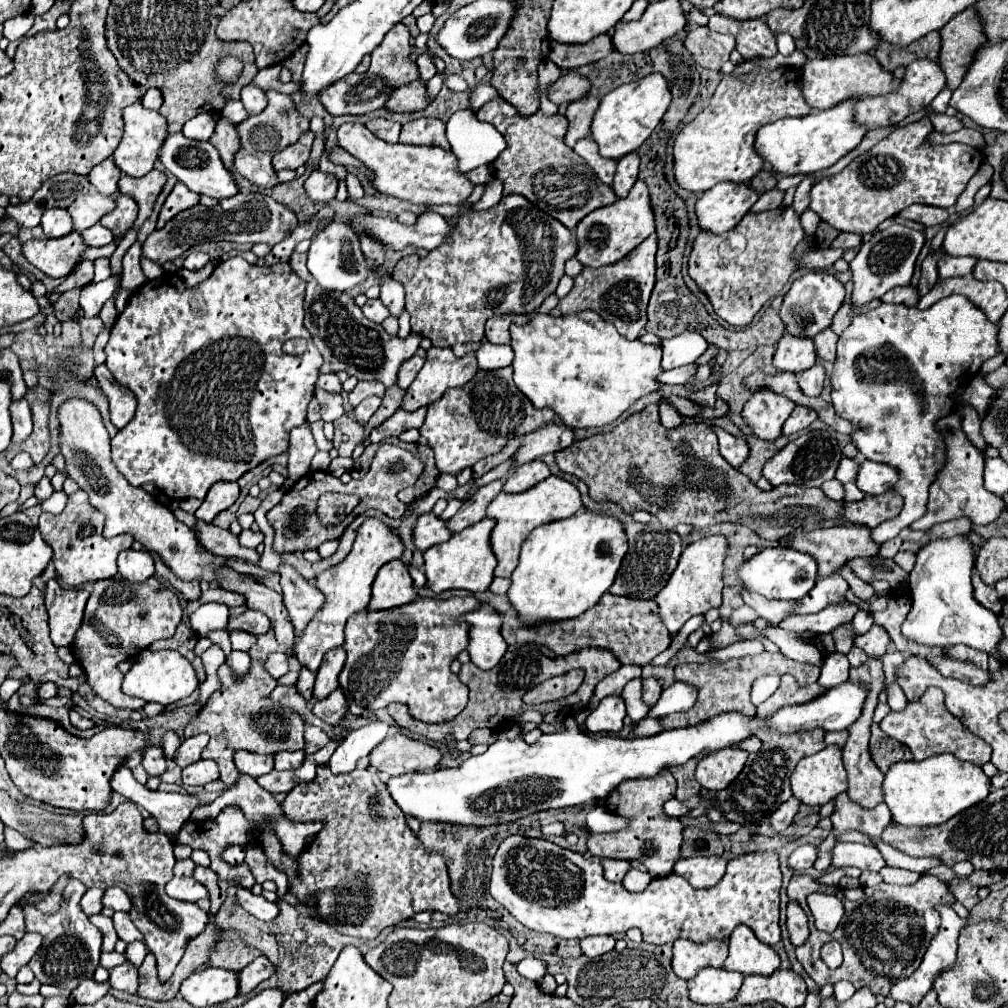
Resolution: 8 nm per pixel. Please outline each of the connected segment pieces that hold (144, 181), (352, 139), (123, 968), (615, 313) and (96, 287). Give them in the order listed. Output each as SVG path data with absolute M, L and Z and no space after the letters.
M152 170L150 174L142 176L142 178L122 176L118 182L118 192L136 200L136 204L140 208L140 224L142 224L150 216L150 212L154 208L154 200L158 198L164 184L166 184L166 174Z
M358 122L342 124L338 128L338 142L348 154L352 154L356 160L360 160L368 172L374 174L374 178L370 178L370 184L380 194L396 196L396 198L408 200L412 204L456 204L456 206L460 206L474 190L474 186L468 182L468 178L458 172L458 168L456 168L458 161L454 162L452 150L442 150L436 146L410 146L410 144L400 144L400 142L388 144L388 142L376 138L364 124L358 124Z
M128 962L116 966L110 970L110 986L122 992L134 994L138 990L138 970L134 966L128 966Z
M656 234L648 236L632 254L622 258L616 266L604 266L600 270L584 268L584 274L576 276L574 288L570 290L570 294L560 300L558 304L560 312L578 314L584 310L594 310L604 320L612 322L624 338L636 340L648 322L646 306L656 282L654 254L656 254Z
M110 276L108 280L104 282L98 282L98 284L88 284L82 288L80 292L80 308L82 308L82 316L84 318L92 318L94 314L100 312L102 304L114 294L116 290L116 284L118 284L118 278Z

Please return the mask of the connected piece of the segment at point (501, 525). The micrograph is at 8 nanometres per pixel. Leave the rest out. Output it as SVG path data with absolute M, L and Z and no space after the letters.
M548 476L546 482L540 482L540 486L534 486L532 490L520 492L520 494L504 494L500 492L488 506L486 516L492 518L496 522L492 534L490 534L490 548L498 560L496 566L496 576L502 578L510 578L516 562L518 562L518 554L520 554L520 544L524 542L524 538L540 524L548 524L548 522L556 522L556 520L564 520L570 518L572 514L576 514L582 508L582 500L580 500L580 492L576 490L576 486L572 486L570 482L558 478L558 476Z

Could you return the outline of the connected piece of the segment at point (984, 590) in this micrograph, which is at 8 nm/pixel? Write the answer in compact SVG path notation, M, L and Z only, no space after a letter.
M976 570L972 572L972 584L974 584L974 598L976 598L984 608L992 610L994 614L1000 614L1000 612L1002 612L1002 600L998 598L996 588L994 588L994 586L986 586L986 584L980 580L980 576L978 576Z

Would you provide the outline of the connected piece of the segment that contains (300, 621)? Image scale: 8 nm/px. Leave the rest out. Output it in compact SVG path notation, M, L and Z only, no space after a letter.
M286 562L280 564L280 586L284 592L284 606L288 610L288 620L294 626L294 632L300 636L316 610L322 606L322 594L316 586L304 580L302 574L290 574L294 570Z

